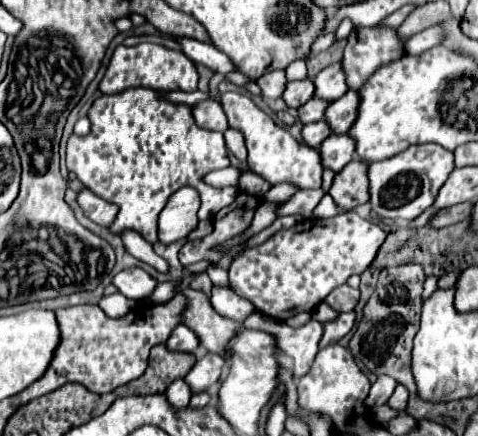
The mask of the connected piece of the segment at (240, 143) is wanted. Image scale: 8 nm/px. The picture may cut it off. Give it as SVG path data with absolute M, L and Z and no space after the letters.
M228 128L226 132L224 132L224 140L226 140L226 146L228 146L228 150L240 160L240 162L244 162L246 160L246 146L244 146L244 136L238 132L238 130L234 130L234 128Z

